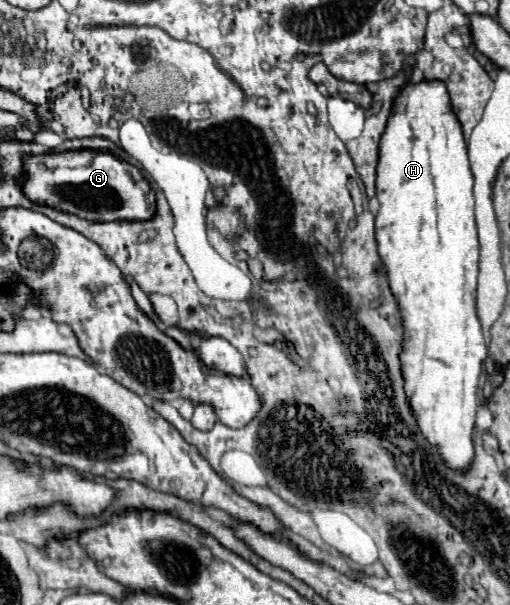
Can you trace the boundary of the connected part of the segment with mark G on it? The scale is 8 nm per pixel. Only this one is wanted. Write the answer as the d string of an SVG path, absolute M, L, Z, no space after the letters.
M66 151L24 159L28 199L74 213L90 221L142 221L156 211L154 191L134 165L128 165L110 151Z

